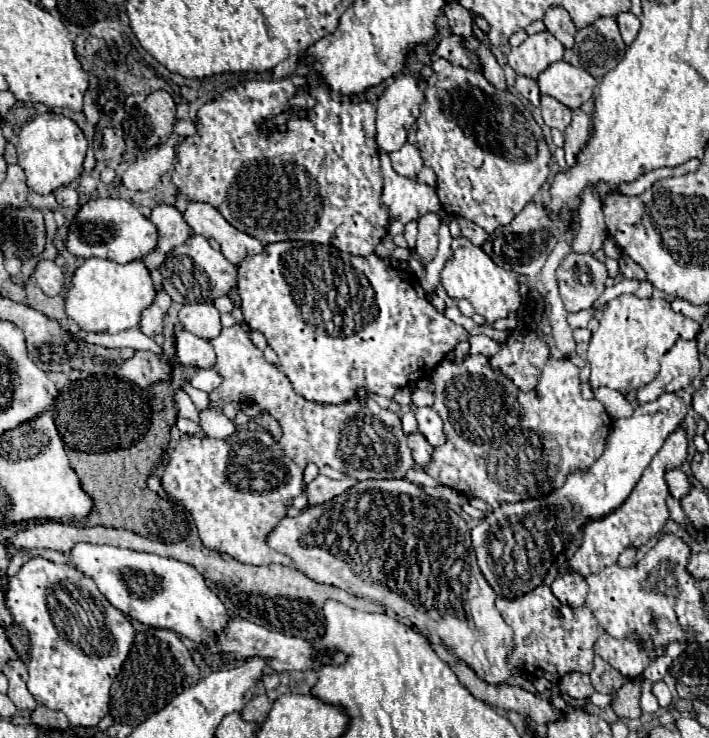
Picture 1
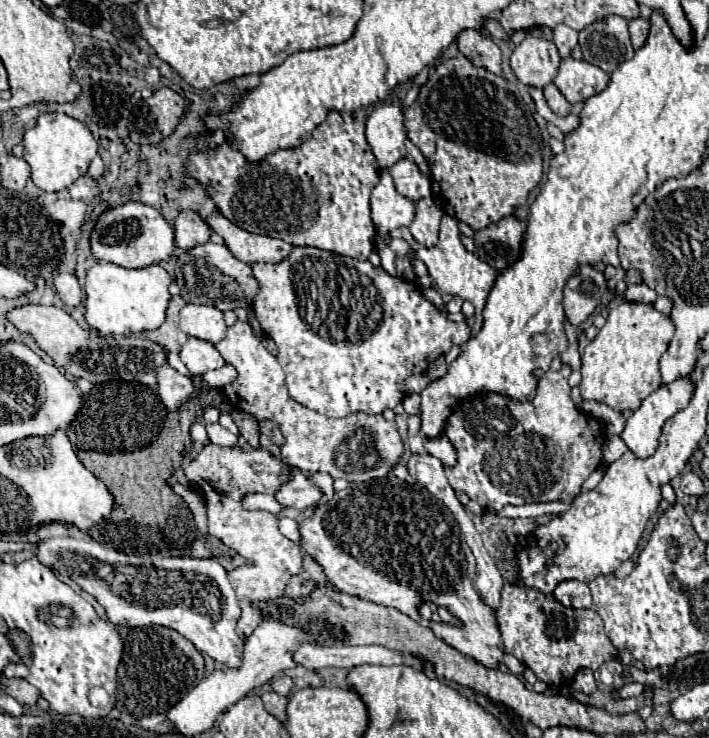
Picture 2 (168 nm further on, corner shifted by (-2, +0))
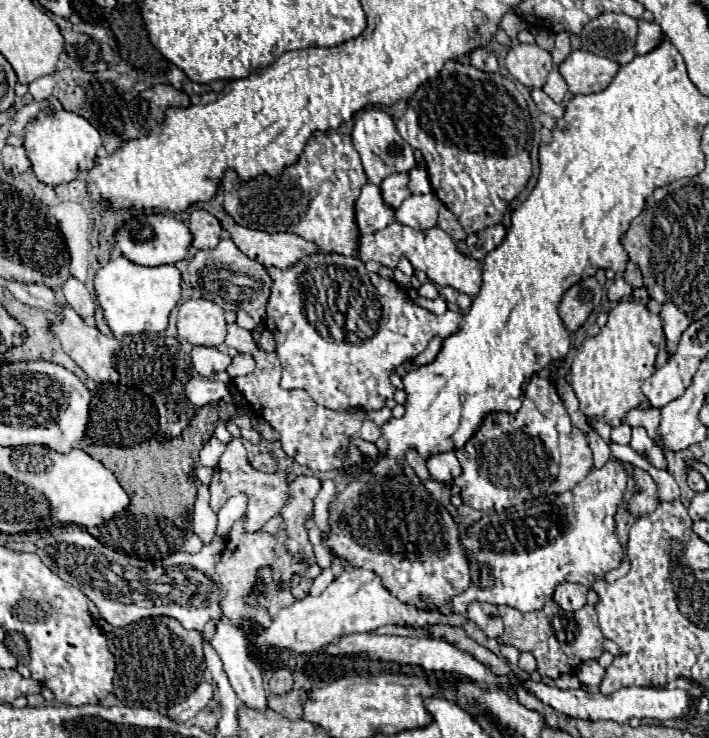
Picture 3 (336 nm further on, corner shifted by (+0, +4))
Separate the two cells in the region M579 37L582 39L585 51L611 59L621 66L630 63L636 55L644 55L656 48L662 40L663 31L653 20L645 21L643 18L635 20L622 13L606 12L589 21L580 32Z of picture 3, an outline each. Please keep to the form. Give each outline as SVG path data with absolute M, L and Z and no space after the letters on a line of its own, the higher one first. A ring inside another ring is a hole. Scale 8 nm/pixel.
M606 12L589 21L579 34L585 51L611 59L619 66L637 55L637 20L622 13Z
M640 18L637 20L638 32L635 41L635 51L637 55L649 53L660 43L663 37L663 31L658 24L653 21L645 21Z

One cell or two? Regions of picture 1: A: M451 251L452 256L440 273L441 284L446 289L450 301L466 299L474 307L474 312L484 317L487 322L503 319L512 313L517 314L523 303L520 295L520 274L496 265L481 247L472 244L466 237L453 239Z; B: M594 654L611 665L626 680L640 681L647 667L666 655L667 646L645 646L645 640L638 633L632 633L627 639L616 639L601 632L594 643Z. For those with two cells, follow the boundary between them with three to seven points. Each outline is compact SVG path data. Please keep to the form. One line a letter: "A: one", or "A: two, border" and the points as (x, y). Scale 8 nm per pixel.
A: one
B: one

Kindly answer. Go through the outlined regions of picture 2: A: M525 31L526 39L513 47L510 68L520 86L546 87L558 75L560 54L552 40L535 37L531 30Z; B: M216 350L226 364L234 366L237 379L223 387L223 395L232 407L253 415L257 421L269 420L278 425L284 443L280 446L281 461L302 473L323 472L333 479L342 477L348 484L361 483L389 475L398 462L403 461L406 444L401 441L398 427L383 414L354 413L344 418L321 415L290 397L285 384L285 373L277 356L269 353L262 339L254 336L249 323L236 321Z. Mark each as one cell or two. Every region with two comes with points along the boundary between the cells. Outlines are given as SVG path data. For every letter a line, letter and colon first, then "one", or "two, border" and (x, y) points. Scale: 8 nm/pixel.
A: one
B: one

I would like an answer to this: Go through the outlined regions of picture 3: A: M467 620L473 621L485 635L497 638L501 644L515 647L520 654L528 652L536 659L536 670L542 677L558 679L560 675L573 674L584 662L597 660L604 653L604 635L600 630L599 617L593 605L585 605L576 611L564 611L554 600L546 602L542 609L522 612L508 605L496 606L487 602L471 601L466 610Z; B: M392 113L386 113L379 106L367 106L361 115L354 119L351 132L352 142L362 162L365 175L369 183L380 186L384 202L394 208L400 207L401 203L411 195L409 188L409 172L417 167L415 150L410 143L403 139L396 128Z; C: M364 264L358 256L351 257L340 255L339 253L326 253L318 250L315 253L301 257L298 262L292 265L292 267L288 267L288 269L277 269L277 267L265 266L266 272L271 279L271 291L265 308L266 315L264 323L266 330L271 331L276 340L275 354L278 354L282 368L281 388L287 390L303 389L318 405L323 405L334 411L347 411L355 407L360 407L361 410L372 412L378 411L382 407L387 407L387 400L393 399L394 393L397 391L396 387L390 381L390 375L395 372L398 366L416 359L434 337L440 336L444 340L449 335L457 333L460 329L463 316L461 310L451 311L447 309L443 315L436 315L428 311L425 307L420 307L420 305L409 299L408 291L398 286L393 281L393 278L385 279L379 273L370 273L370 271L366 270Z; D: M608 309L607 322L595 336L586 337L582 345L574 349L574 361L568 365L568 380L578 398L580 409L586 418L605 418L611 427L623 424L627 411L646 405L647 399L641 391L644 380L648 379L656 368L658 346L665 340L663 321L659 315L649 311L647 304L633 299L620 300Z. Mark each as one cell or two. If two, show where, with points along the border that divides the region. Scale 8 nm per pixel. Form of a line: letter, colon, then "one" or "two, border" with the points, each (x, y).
A: two, border (497, 606), (497, 611), (503, 624), (503, 631), (499, 638)
B: two, border (407, 173), (390, 174), (380, 185)
C: one
D: one

